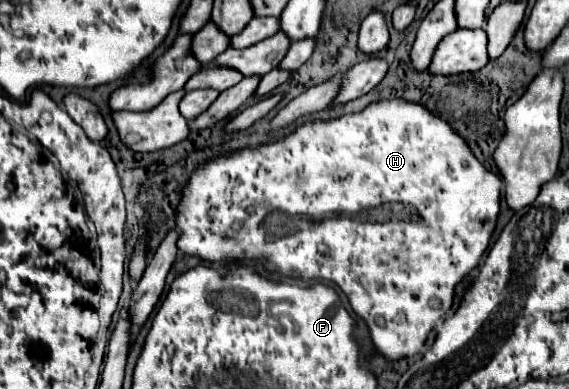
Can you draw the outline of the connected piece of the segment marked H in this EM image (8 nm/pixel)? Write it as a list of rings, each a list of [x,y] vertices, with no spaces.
[[[387,99],[387,101],[373,103],[355,115],[345,115],[345,117],[337,117],[331,121],[303,123],[293,133],[289,133],[281,139],[273,139],[267,145],[247,147],[247,149],[231,153],[227,157],[217,157],[217,159],[205,163],[203,167],[199,167],[191,175],[189,185],[183,189],[183,199],[177,207],[177,231],[179,231],[177,247],[187,255],[195,255],[195,257],[215,263],[215,265],[227,263],[227,261],[231,263],[231,261],[263,257],[267,261],[269,271],[337,283],[347,293],[353,311],[357,311],[357,315],[361,319],[365,319],[365,323],[369,325],[375,349],[381,355],[385,355],[387,359],[395,361],[399,357],[419,353],[429,331],[451,309],[455,285],[473,267],[477,267],[483,251],[489,245],[489,239],[491,239],[491,233],[495,229],[497,215],[499,215],[499,203],[501,203],[501,177],[487,171],[473,157],[465,139],[461,139],[457,133],[453,133],[453,129],[449,127],[447,121],[435,117],[419,103],[411,103],[405,99]]]

